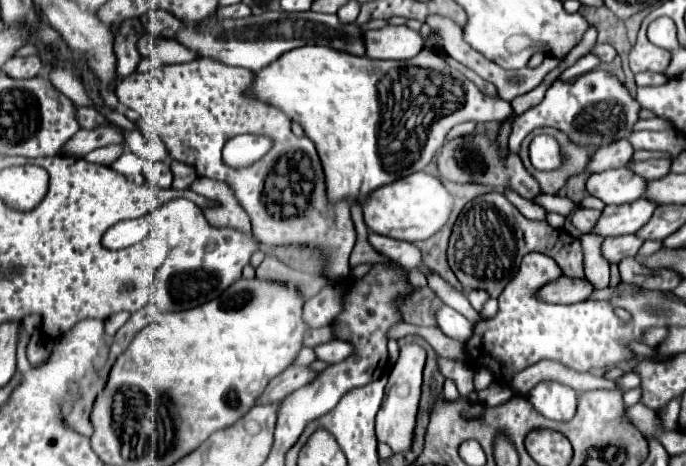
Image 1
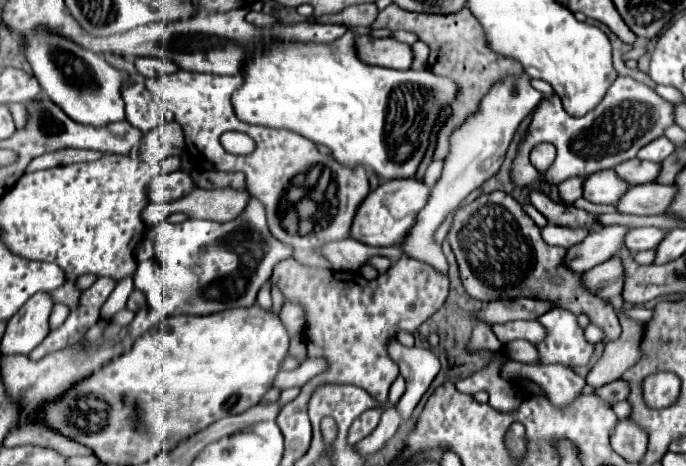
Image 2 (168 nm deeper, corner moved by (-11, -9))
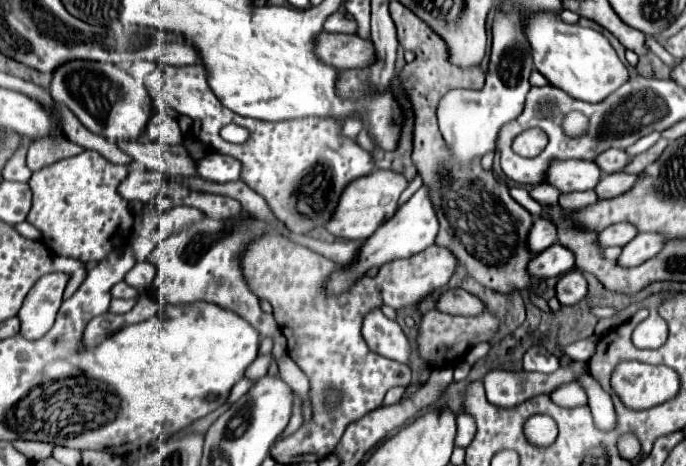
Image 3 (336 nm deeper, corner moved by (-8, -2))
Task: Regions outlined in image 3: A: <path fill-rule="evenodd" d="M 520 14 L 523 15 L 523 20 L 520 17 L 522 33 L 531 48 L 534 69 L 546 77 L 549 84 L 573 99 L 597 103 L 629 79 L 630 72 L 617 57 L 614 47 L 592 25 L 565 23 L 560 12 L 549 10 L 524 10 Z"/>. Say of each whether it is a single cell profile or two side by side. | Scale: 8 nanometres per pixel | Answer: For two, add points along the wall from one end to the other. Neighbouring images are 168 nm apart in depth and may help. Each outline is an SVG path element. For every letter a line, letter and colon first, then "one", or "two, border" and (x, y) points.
A: one

